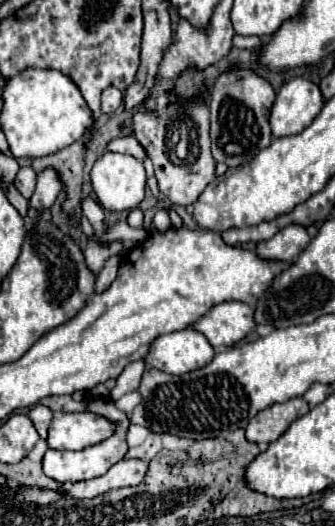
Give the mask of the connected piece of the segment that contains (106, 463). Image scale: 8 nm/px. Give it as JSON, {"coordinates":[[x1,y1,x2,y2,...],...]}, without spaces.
{"coordinates":[[94,400,88,404,88,410,90,412,98,412,102,416,110,416,110,420,118,422,118,428,114,432,114,436,110,436,108,440,104,440,102,444,96,444,96,446,90,446,90,448,84,448,80,452,68,452,68,450,46,450,44,458,42,458,42,468,44,468,44,474,54,478,56,482,64,484,64,482,78,482,78,480,90,480,90,478,96,478,96,476,102,476,108,472,108,468,112,464,116,464,118,460,124,458,126,450,128,450,128,444,126,444,126,430,128,430,128,424,130,420,126,418,124,412,120,412,112,400]]}

